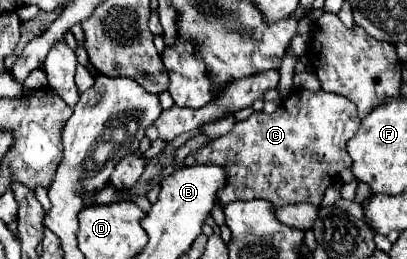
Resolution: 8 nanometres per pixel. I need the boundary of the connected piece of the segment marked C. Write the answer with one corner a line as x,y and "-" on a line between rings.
295,89
279,107
275,113
265,115
263,111
253,113
245,121
239,121
231,133
217,137
211,147
205,147
203,151
197,151
195,155
187,157
187,165
219,165
225,169
225,185
219,189
217,197
223,205
231,201
249,201
249,199
267,199
275,207
287,205
287,203
313,203
319,205
325,197
325,189
335,181
339,171
353,165
353,159
347,153
347,139
355,135
359,129
359,115
355,109
355,103
351,99
327,93
327,91
307,91
307,89

